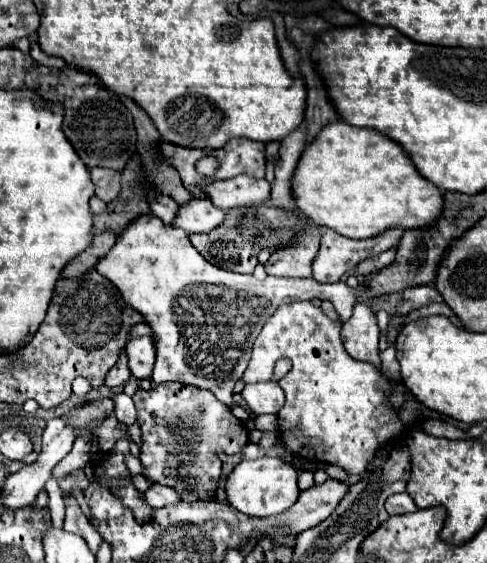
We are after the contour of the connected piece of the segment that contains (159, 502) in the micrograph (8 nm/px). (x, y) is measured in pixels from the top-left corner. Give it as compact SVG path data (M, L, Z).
M155 484L151 486L147 492L143 492L145 496L145 502L151 506L151 508L163 508L167 504L177 504L181 502L179 494L167 486L161 486L161 484Z

